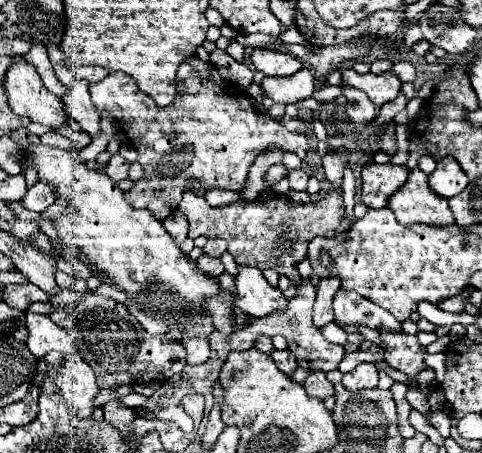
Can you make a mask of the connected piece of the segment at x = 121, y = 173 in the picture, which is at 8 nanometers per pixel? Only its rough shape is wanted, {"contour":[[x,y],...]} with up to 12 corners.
{"contour":[[113,155],[105,173],[119,183],[129,177],[129,163]]}

